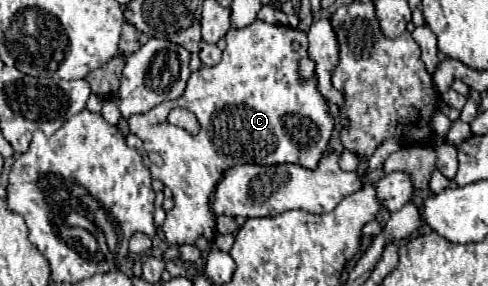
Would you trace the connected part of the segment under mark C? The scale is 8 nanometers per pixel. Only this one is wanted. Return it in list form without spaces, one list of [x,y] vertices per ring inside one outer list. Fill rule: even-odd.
[[[253,21],[241,29],[229,29],[227,47],[223,51],[223,59],[207,67],[203,65],[199,71],[191,73],[187,81],[185,93],[175,101],[163,101],[147,113],[129,117],[129,129],[143,141],[143,149],[147,153],[145,165],[151,169],[153,177],[165,183],[171,189],[175,207],[167,213],[163,223],[165,239],[173,243],[195,243],[199,237],[213,241],[215,237],[215,215],[209,207],[209,197],[229,167],[255,163],[255,165],[277,165],[277,163],[299,163],[307,169],[315,169],[321,155],[327,151],[327,143],[333,131],[333,117],[329,113],[325,97],[319,93],[317,79],[301,79],[299,75],[299,59],[307,57],[307,35],[299,29],[287,29],[281,25],[269,25],[265,21]],[[183,107],[193,113],[199,121],[199,133],[191,135],[185,129],[167,123],[167,115],[171,109]],[[149,153],[157,153],[163,159],[163,165],[153,169],[149,161]]]

